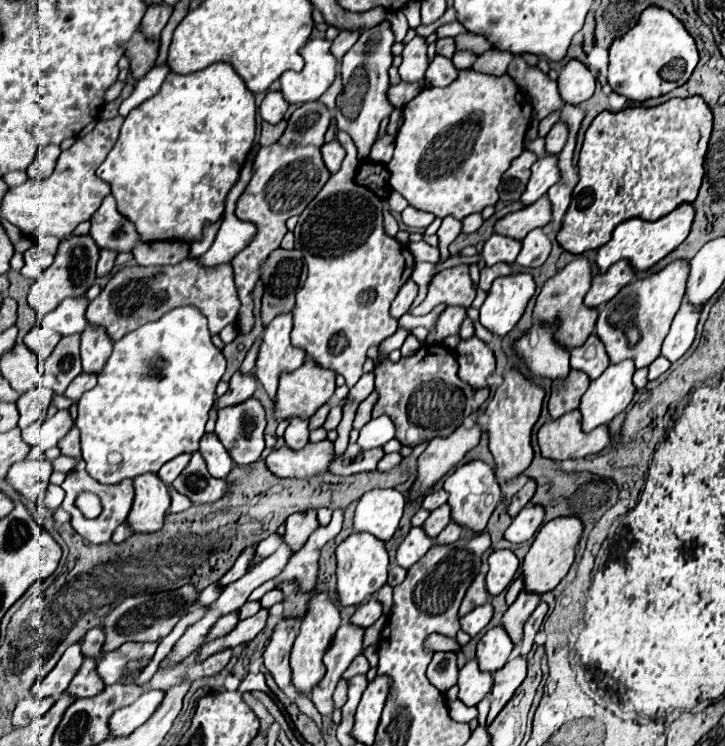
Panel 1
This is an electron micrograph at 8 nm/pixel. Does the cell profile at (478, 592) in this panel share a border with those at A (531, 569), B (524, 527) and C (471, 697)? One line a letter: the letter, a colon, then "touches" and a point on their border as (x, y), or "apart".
A: apart
B: apart
C: apart

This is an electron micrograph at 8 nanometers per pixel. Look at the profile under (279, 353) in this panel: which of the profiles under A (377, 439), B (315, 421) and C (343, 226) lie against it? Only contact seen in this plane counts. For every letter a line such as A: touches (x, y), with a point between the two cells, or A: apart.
A: apart
B: apart
C: touches (290, 338)

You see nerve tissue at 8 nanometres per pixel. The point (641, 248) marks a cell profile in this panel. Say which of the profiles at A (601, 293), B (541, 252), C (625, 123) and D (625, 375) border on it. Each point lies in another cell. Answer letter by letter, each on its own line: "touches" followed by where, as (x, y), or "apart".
A: touches (616, 262)
B: apart
C: touches (642, 219)
D: apart

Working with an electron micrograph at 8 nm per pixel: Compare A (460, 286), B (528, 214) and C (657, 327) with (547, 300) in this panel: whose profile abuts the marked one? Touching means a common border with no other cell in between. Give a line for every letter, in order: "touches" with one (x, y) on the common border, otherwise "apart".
A: apart
B: apart
C: touches (597, 319)

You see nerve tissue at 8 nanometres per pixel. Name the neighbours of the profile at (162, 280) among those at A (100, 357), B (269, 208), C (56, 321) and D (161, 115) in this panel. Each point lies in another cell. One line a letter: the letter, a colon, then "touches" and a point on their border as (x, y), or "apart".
A: touches (104, 330)
B: touches (236, 291)
C: touches (85, 313)
D: touches (160, 264)

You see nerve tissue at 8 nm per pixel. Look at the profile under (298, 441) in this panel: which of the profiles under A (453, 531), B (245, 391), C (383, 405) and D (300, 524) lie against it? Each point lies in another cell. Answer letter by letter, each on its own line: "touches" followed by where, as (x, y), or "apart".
A: apart
B: apart
C: apart
D: apart

